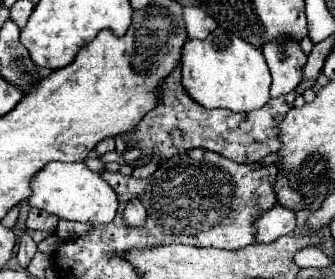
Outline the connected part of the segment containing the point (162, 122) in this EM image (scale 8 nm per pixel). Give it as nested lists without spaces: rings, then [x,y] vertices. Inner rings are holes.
[[[175,66],[175,70],[161,82],[159,92],[161,92],[159,96],[161,104],[157,104],[151,112],[147,112],[133,130],[121,134],[121,138],[127,140],[127,144],[131,144],[141,152],[135,164],[139,164],[143,158],[151,158],[151,162],[161,164],[193,148],[217,152],[239,164],[259,162],[267,154],[277,152],[277,148],[281,148],[281,142],[277,140],[277,126],[293,108],[293,100],[297,96],[297,92],[289,92],[279,98],[271,98],[263,108],[245,114],[235,114],[229,110],[219,110],[219,112],[207,110],[199,106],[193,98],[189,98],[187,90],[183,88],[181,66]]]

